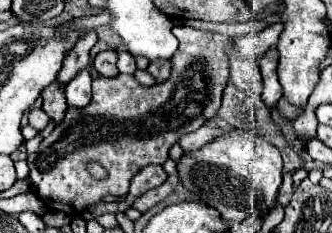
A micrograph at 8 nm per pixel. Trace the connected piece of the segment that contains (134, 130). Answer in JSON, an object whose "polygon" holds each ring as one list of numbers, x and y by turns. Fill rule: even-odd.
{"polygon":[[178,25,172,29,176,39,180,41,178,51,172,57,172,75,168,81,152,87,142,87,136,83,132,75,116,75,116,77,96,77,92,83,92,101,84,109,68,107,62,123,54,127,54,131,40,143,38,151,28,155,30,181,36,187,36,195,48,209,62,211,66,215,80,215,90,205,100,203,106,195,126,195,130,179,146,165,156,163,162,165,168,157,168,149,186,133,196,131,208,119,212,119,220,107,220,99,224,87,230,77,230,61,226,55,228,45,232,45,232,37,222,33,208,33,208,43,198,43,198,29],[86,163,102,163,106,167,106,179,90,179,90,171,86,171]]}

